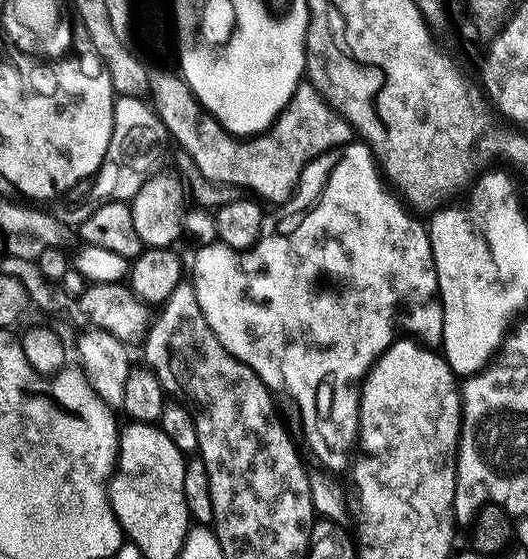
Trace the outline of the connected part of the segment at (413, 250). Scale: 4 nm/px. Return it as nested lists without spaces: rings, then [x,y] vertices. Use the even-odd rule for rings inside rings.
[[[347,142],[341,148],[333,148],[331,152],[316,157],[304,169],[302,176],[298,179],[298,186],[294,189],[294,195],[281,205],[279,212],[282,213],[279,214],[274,229],[271,232],[269,229],[265,233],[264,242],[254,245],[252,252],[253,256],[255,255],[255,261],[246,260],[250,258],[221,242],[204,244],[197,249],[198,257],[194,260],[194,277],[192,277],[196,302],[208,322],[212,334],[220,342],[220,346],[224,346],[224,350],[231,352],[236,359],[244,362],[257,376],[262,377],[271,385],[278,384],[282,380],[287,394],[294,399],[294,404],[298,407],[298,416],[302,419],[302,432],[306,435],[311,450],[327,464],[323,465],[330,470],[335,470],[334,468],[340,467],[345,462],[346,450],[355,443],[358,432],[358,393],[366,373],[395,341],[390,336],[390,319],[393,317],[393,309],[400,298],[416,297],[421,295],[424,290],[438,288],[429,235],[425,231],[417,232],[402,210],[403,205],[397,199],[394,201],[386,196],[387,189],[384,187],[383,179],[380,177],[379,169],[370,149],[366,147],[365,143],[354,143]],[[265,260],[266,268],[258,268],[258,264],[264,263]]]

